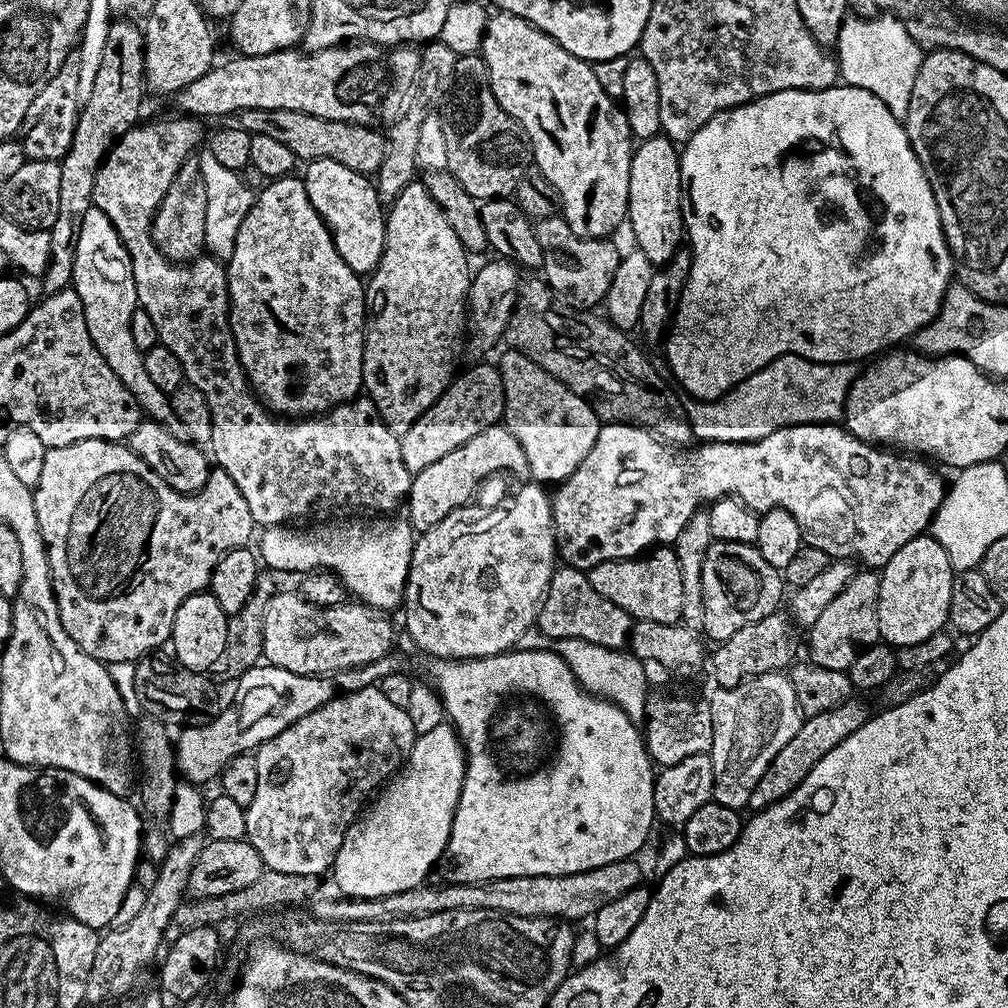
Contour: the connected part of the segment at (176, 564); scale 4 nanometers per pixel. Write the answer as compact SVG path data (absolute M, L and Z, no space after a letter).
M83 440L74 442L70 446L47 449L43 459L42 474L39 475L32 497L34 511L38 516L38 530L41 531L42 542L48 555L52 589L58 602L58 614L62 618L62 626L83 652L90 654L90 658L100 660L107 665L127 660L135 662L141 656L163 649L160 647L163 644L165 647L171 641L178 606L182 606L186 598L205 591L211 585L214 566L218 566L218 562L230 550L245 547L254 531L250 506L246 506L246 498L242 498L238 486L234 486L234 478L230 478L226 470L213 467L202 490L190 493L179 492L166 486L166 482L162 482L162 478L158 478L158 474L154 474L154 470L150 470L150 466L146 466L146 462L138 458L138 454L134 454L127 443L115 440Z

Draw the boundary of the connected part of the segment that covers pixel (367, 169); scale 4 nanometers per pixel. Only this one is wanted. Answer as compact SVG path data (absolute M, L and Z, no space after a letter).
M246 110L239 113L238 124L254 136L266 134L275 138L281 146L294 150L297 161L330 158L334 162L342 162L342 166L350 166L350 170L365 174L374 174L380 169L386 151L385 137L375 128L318 118L298 110Z

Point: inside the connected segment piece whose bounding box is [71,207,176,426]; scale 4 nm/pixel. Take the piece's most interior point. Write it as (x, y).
(103, 277)

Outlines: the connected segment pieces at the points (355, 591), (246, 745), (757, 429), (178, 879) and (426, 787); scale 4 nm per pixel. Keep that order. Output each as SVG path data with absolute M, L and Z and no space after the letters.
M376 514L371 518L364 518L368 520L340 520L337 524L320 524L317 528L308 528L312 526L285 526L283 524L274 524L263 529L264 532L260 536L260 548L258 547L258 556L261 561L264 560L269 569L273 573L280 574L280 572L296 572L295 574L303 574L306 572L314 572L317 570L323 570L325 572L333 572L337 578L342 581L345 586L348 587L349 593L359 603L367 604L368 607L376 609L378 612L385 614L391 613L391 608L399 609L404 603L404 587L408 581L408 571L410 570L410 558L412 557L412 546L414 543L414 529L411 524L408 523L407 519L400 518L400 520L392 520L391 515L388 514Z
M260 662L235 681L236 693L233 694L232 701L229 704L227 701L226 707L210 723L185 727L181 731L184 733L177 740L174 740L175 762L179 775L193 786L204 786L207 780L215 781L222 769L236 756L243 756L249 750L259 748L270 738L282 734L282 730L286 730L291 724L298 722L298 718L306 718L306 714L310 714L326 702L330 702L333 696L337 695L338 689L341 693L346 693L373 687L374 676L372 680L372 671L374 668L371 664L347 668L335 673L333 679L331 675L303 676L302 674L294 674L290 670L282 670L273 664Z
M779 356L717 400L689 399L686 407L693 437L700 442L750 442L766 438L766 434L774 434L774 430L787 424L831 424L839 421L844 414L848 390L857 375L857 365L852 362L819 364L801 356Z
M203 835L173 839L168 845L168 853L159 861L158 878L155 885L145 891L142 910L117 928L109 927L100 936L98 951L94 953L94 966L90 966L90 978L86 978L85 1001L90 1005L110 1000L128 991L139 978L140 971L157 959L165 943L164 931L174 916L174 910L182 903L182 893L187 889L190 870L196 865L198 854L202 854L206 840Z
M451 723L439 724L427 734L417 735L410 759L383 785L367 811L346 830L342 846L338 846L336 861L330 869L330 876L336 879L336 888L340 891L337 893L349 900L369 900L418 888L425 883L429 879L428 871L441 863L444 850L448 847L467 769L468 761Z

